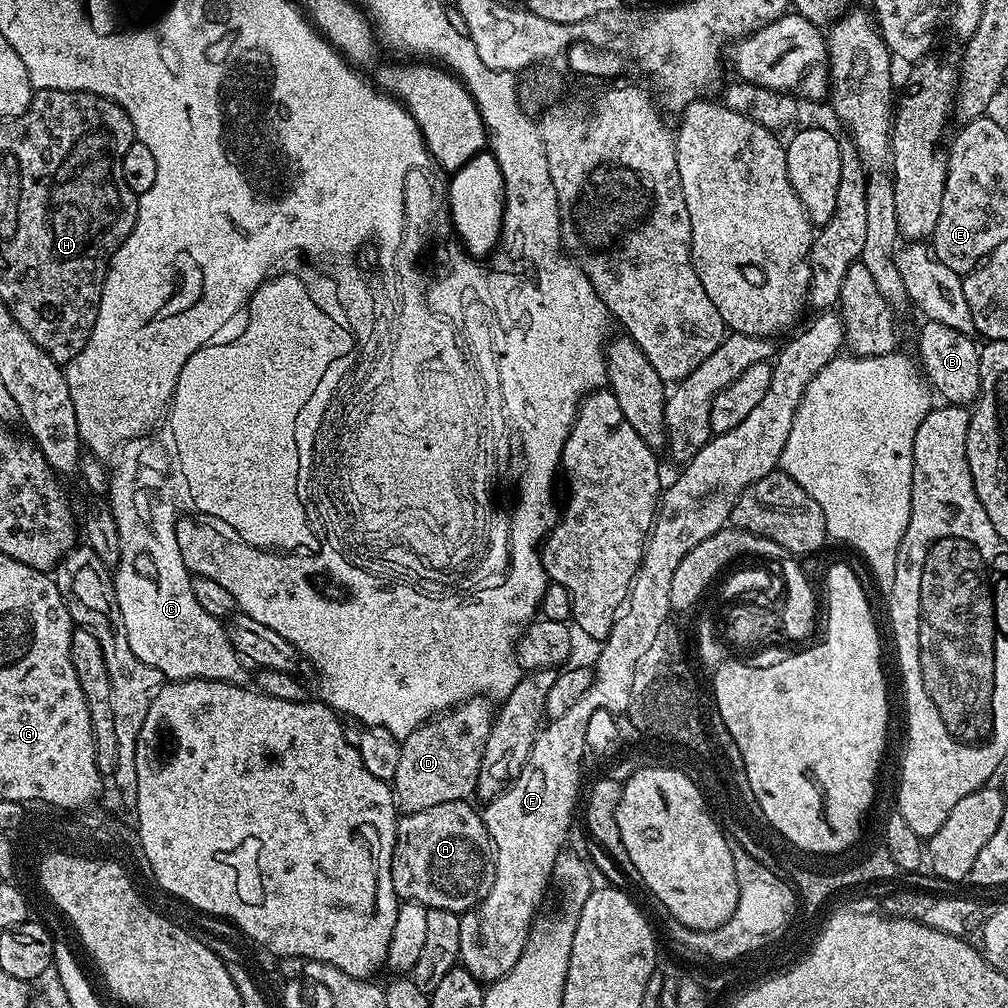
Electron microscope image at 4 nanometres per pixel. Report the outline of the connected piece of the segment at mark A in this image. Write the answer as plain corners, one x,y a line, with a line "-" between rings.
468,800
442,802
430,810
403,813
396,822
396,845
392,851
394,890
401,901
463,914
476,907
492,884
490,849
492,839
484,826
484,817
471,808

